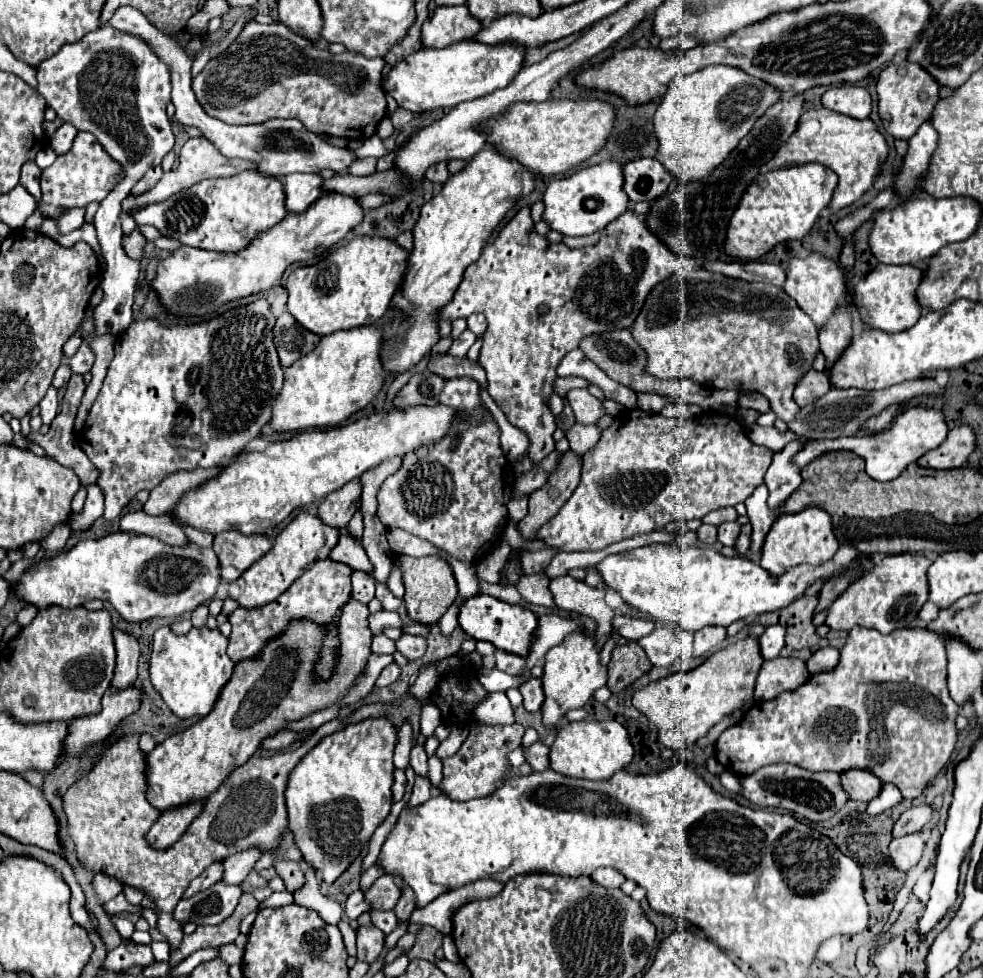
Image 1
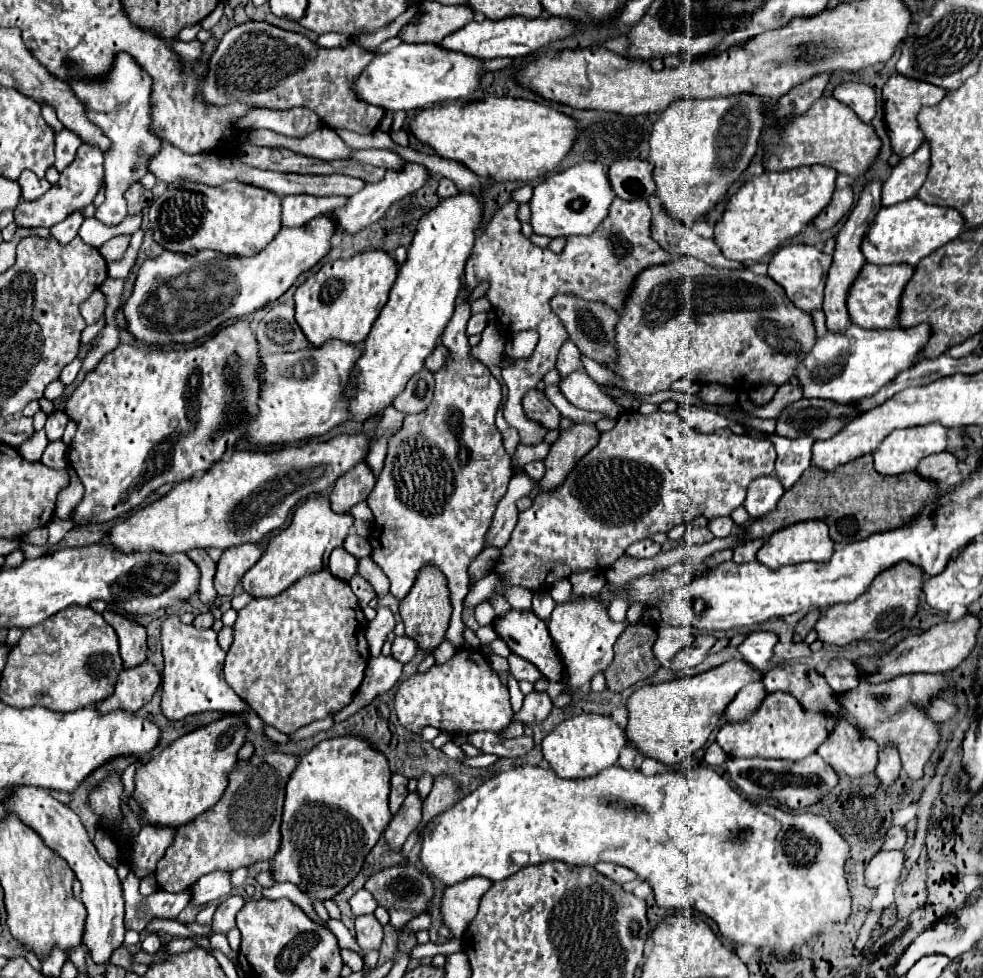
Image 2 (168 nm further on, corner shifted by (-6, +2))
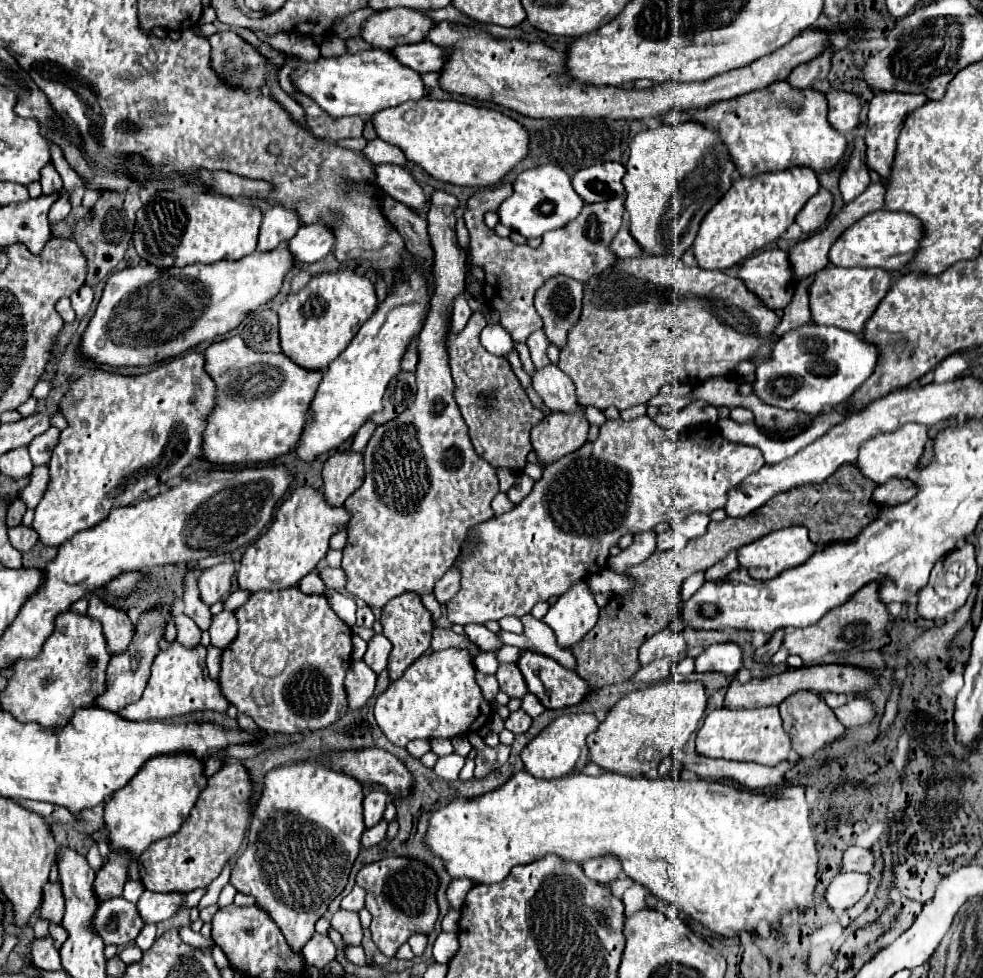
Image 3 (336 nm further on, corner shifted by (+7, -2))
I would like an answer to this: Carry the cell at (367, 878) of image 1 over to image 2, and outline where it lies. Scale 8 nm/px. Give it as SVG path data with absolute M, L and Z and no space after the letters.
M412 792L404 800L402 808L398 810L398 814L390 820L388 828L384 830L384 838L388 840L388 844L390 844L392 850L402 848L402 844L406 842L406 838L420 824L420 818L422 818L422 800L418 798L416 792Z

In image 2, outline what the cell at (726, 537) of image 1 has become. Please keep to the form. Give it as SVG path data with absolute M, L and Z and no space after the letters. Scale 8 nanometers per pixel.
M718 516L714 520L708 522L708 530L716 536L716 538L726 538L732 534L734 530L734 522L730 516Z

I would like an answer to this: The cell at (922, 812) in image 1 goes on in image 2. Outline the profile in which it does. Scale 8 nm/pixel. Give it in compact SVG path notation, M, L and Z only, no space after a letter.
M890 828L886 834L886 840L882 844L882 850L902 850L906 844L906 830L904 828Z

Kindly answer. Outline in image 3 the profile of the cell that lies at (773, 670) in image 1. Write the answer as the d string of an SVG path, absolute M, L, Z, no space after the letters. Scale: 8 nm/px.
M799 690L799 694L791 694L791 698L785 698L779 704L779 710L781 710L785 730L791 734L793 750L801 758L809 758L809 756L817 754L825 746L829 746L831 742L843 738L845 732L847 732L847 728L837 720L837 716L823 702L823 698L819 694L815 694L815 692L809 692L809 690Z

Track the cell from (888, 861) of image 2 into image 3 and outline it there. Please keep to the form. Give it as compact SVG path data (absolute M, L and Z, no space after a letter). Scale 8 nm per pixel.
M841 872L833 878L833 882L827 888L827 904L835 910L843 910L859 902L867 888L869 888L871 876L867 872Z

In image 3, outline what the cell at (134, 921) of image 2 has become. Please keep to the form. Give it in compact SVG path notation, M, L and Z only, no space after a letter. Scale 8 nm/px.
M111 898L101 902L93 926L103 936L105 944L127 946L139 936L145 922L139 918L139 910L133 902L125 898Z

